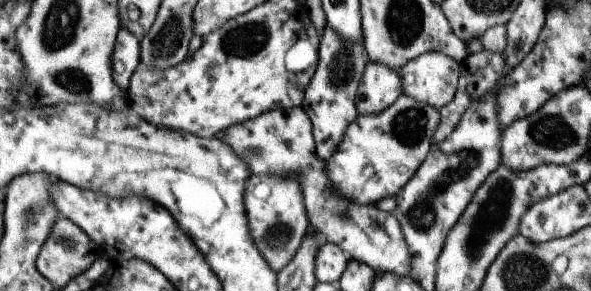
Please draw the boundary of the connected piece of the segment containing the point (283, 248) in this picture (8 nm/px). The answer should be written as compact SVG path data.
M249 175L242 199L252 245L276 273L294 257L302 237L310 228L300 184L292 177L281 175Z

